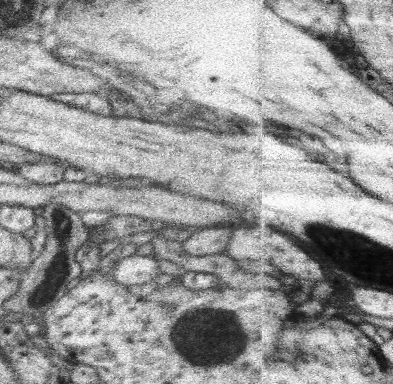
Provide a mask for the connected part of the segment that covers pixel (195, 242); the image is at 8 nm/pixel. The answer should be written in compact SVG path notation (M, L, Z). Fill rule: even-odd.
M195 229L187 241L182 243L182 249L189 255L203 256L222 254L229 244L231 229Z

